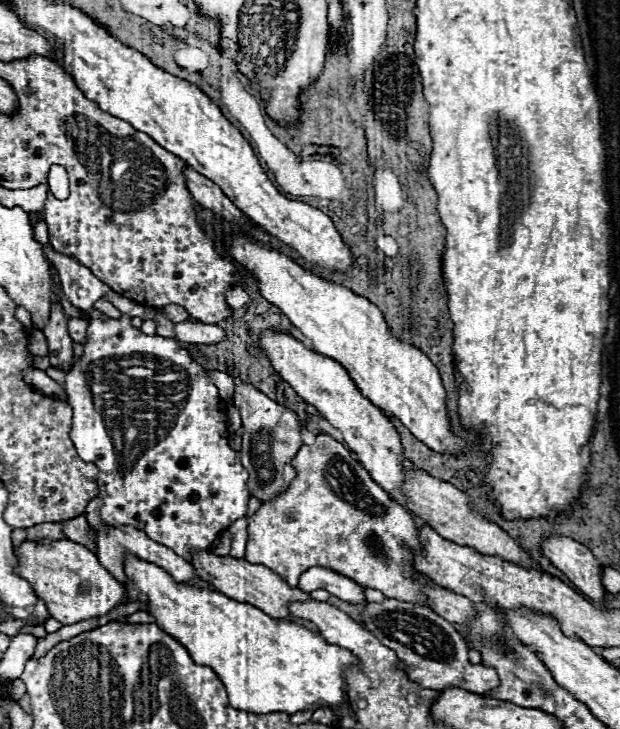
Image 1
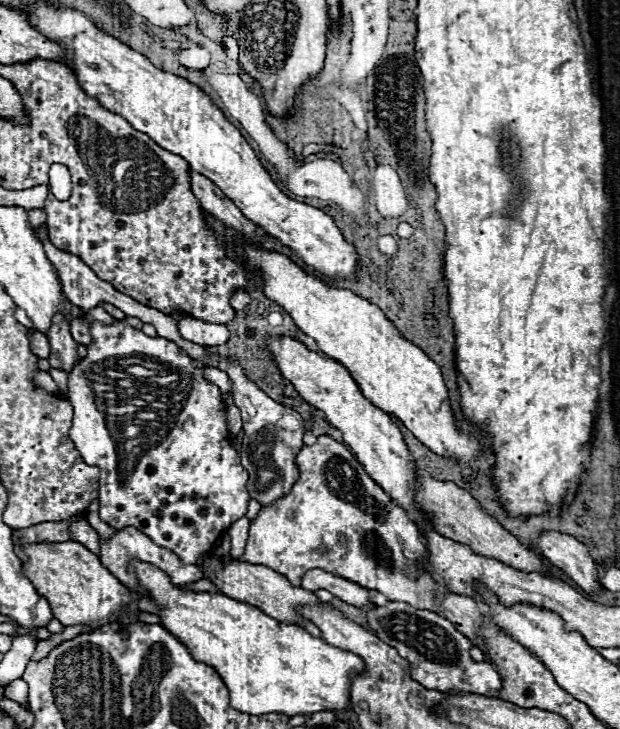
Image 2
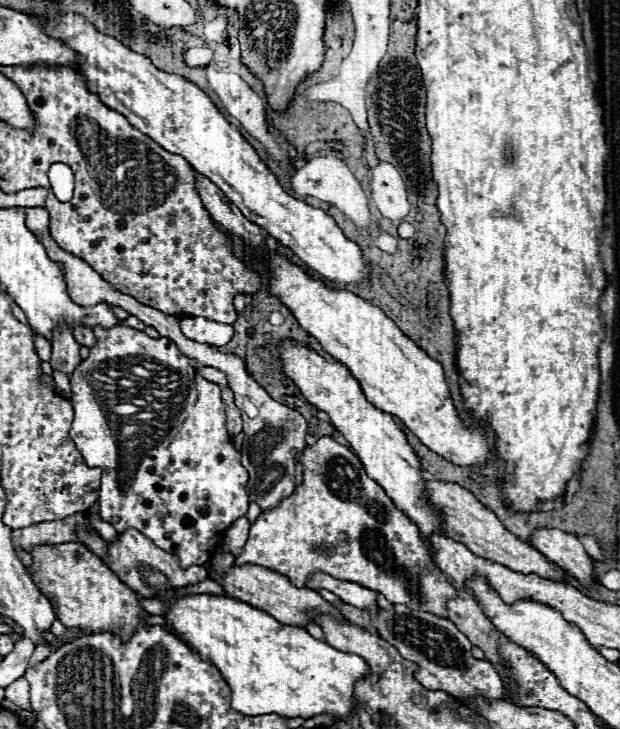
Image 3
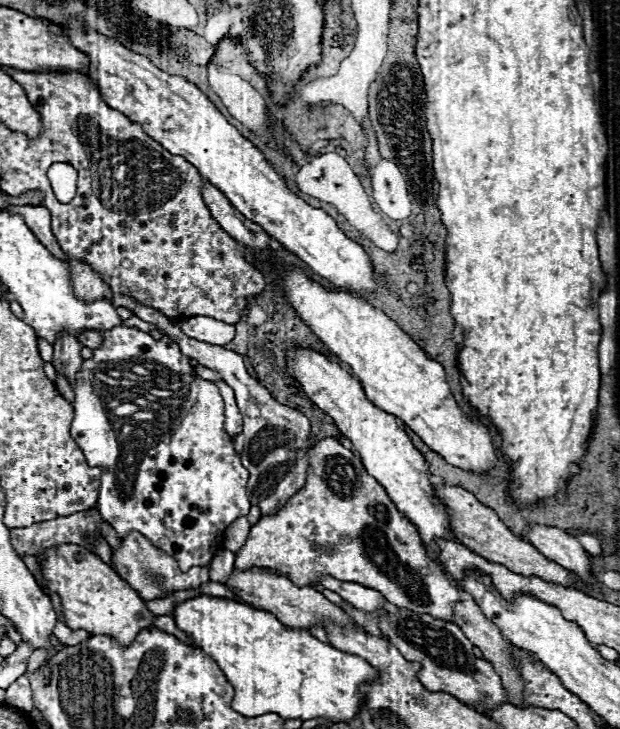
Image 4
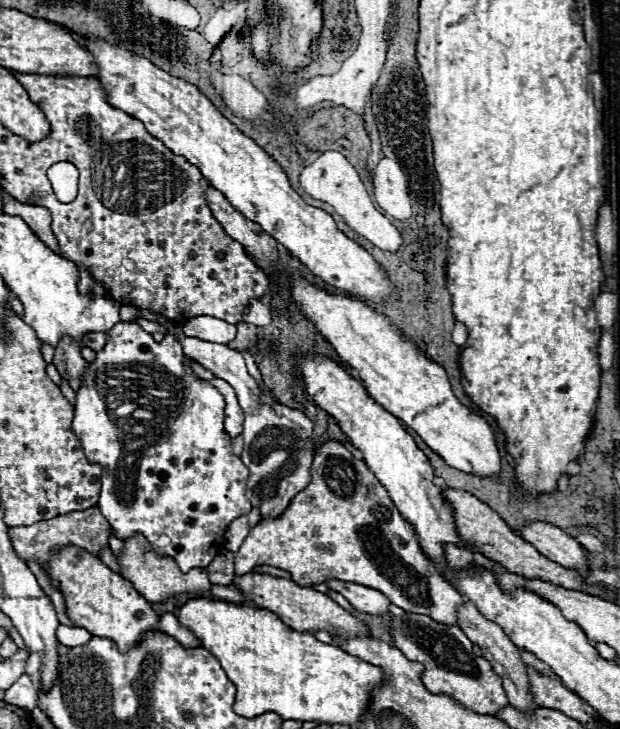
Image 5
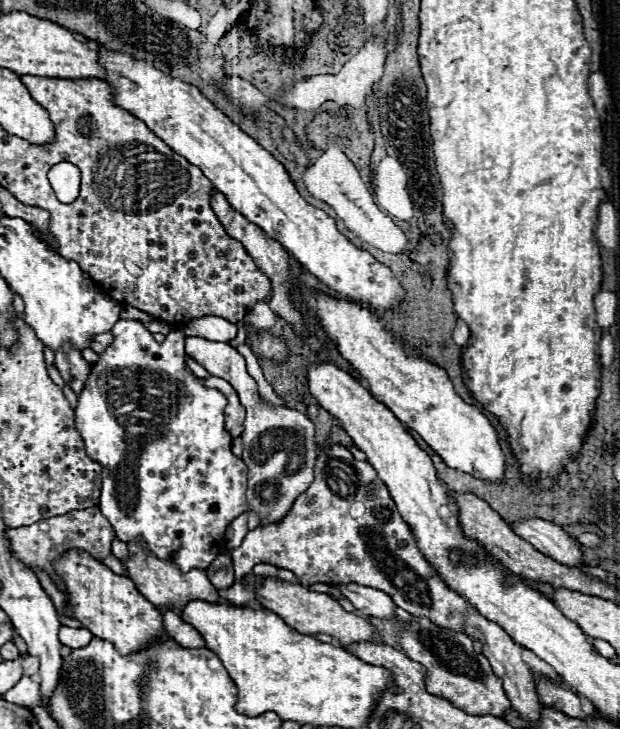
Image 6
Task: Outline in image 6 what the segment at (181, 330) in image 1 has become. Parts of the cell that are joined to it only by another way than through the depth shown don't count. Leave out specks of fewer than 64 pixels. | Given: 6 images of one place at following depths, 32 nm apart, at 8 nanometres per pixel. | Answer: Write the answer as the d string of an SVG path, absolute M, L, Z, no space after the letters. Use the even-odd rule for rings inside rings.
M204 316L198 320L190 320L184 326L186 336L200 336L212 342L230 342L236 338L236 324L230 324L228 320L216 318L216 316Z

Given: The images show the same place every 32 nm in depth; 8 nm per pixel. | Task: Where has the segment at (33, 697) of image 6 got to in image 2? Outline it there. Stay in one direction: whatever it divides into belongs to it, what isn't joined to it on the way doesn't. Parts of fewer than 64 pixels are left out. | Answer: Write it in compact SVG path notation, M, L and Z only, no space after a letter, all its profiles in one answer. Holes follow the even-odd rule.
M22 678L10 682L10 684L6 686L6 698L14 700L14 702L18 702L18 704L24 704L26 698L28 698L28 684L26 684Z

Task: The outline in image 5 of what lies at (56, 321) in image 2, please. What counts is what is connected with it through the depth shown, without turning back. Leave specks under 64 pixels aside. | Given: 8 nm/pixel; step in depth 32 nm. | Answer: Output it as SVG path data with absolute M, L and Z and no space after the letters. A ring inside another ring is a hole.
M62 338L56 346L56 354L54 354L54 360L52 364L56 366L58 374L68 380L68 384L78 390L80 386L80 374L84 372L84 366L86 366L86 360L80 356L80 344L72 338Z

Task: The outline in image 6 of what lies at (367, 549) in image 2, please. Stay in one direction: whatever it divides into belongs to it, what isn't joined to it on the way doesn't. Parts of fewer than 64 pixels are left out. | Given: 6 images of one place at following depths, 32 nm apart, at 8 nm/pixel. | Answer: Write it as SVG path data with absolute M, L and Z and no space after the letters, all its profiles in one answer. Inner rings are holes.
M328 444L326 448L322 448L314 464L314 482L308 486L308 490L294 500L290 512L280 522L256 526L254 530L250 530L242 546L232 550L232 564L236 578L250 574L256 564L272 564L276 568L294 572L300 584L306 586L330 584L330 582L344 582L344 584L354 582L378 588L386 592L394 600L394 604L400 606L402 610L416 616L426 616L442 628L454 628L464 632L462 618L468 608L468 602L458 592L454 592L438 576L432 564L428 564L428 560L422 556L410 526L398 514L394 500L388 494L388 488L382 484L382 480L378 480L372 466L368 462L356 460L340 444ZM354 506L362 506L368 512L350 512Z

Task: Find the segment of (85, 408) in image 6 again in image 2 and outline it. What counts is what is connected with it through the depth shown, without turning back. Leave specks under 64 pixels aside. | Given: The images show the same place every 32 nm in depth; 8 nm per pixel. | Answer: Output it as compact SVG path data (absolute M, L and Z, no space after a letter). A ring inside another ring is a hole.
M114 320L110 326L94 322L94 324L90 324L90 336L92 336L92 342L86 346L86 356L72 368L72 372L68 372L68 402L74 406L74 424L70 430L70 438L76 444L82 460L86 464L94 464L102 470L102 474L100 474L100 518L116 530L134 526L140 532L144 532L146 536L150 536L158 546L170 548L174 554L178 554L184 564L196 564L198 556L208 554L212 550L212 544L218 540L218 536L222 536L222 530L226 530L238 518L246 516L246 508L248 508L248 500L250 500L250 494L246 490L248 472L240 464L240 454L230 446L230 440L228 440L230 432L226 428L226 412L224 412L224 402L220 398L220 390L216 384L212 384L204 378L202 368L196 366L196 362L178 348L178 344L174 344L172 340L166 340L166 338L146 336L142 330L132 328L126 320ZM130 366L144 366L144 368L152 370L154 376L150 376L150 378L132 376L126 372Z

